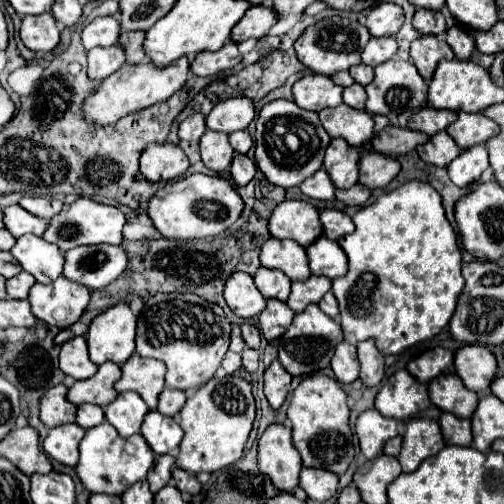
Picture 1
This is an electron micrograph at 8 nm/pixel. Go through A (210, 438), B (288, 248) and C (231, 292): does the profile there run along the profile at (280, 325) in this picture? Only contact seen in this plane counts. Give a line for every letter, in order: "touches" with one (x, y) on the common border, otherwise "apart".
A: apart
B: apart
C: touches (263, 308)

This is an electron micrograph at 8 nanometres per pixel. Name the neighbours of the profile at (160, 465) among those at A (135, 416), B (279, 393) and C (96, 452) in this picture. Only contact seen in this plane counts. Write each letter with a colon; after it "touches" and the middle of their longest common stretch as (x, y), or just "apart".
A: apart
B: apart
C: touches (150, 467)

